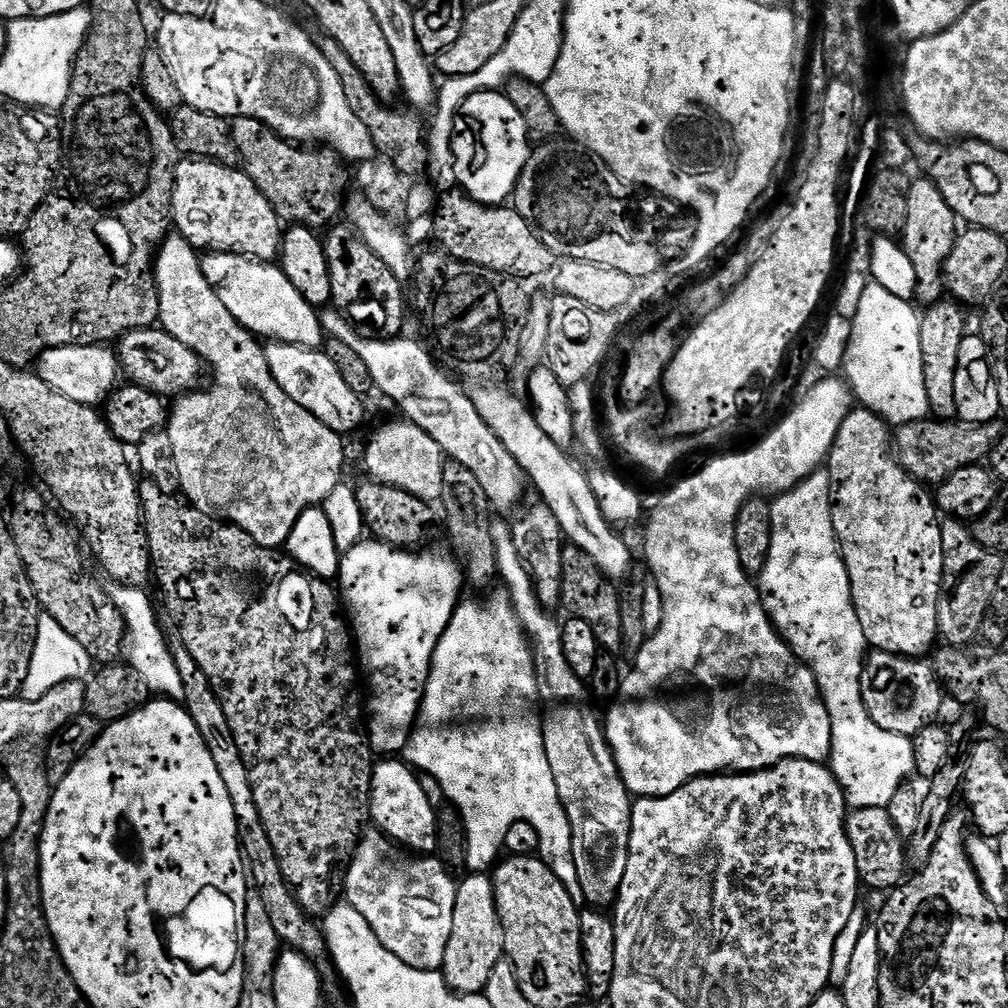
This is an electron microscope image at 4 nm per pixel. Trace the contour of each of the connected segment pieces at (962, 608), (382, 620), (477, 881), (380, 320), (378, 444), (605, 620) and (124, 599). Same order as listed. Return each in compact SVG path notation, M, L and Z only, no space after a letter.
M948 518L940 525L942 550L944 551L944 581L940 583L938 602L939 635L944 636L949 645L968 646L980 635L980 627L988 613L998 578L1006 571L1001 557L982 546L972 535L969 525L955 518Z
M365 538L361 540L360 543L355 544L349 552L343 553L340 558L338 592L342 597L342 604L346 609L347 619L354 629L354 644L358 649L358 668L362 673L363 683L364 680L368 683L368 708L366 704L368 743L372 745L373 753L383 754L388 758L403 753L404 747L408 745L408 739L412 737L412 729L416 727L416 716L420 712L420 703L424 697L424 687L428 681L428 674L432 669L434 650L440 641L440 636L446 630L450 618L456 613L457 604L461 603L462 595L460 596L460 591L466 588L466 577L459 559L457 559L455 555L447 554L448 556L443 556L442 553L435 552L432 548L427 548L428 547L425 547L423 550L405 550L403 548L393 548L391 544L383 544L380 540L375 538Z
M468 874L465 880L459 881L454 902L454 926L450 930L450 942L446 946L446 958L444 959L443 974L451 988L456 992L483 992L486 982L490 982L490 973L494 966L505 959L504 931L500 925L500 919L496 913L496 899L494 898L494 886L492 877L488 874Z
M351 226L327 229L323 237L326 258L330 266L332 304L361 336L369 338L396 338L404 328L404 287L405 285L366 246L360 233Z
M397 418L389 424L384 424L368 440L368 449L364 452L364 468L368 471L367 475L380 484L388 484L391 488L406 490L406 494L414 494L414 498L422 498L429 502L440 500L442 494L442 470L446 463L446 453L422 430L418 425L410 420Z
M575 546L565 547L562 554L562 594L563 607L569 608L575 619L586 622L590 630L594 630L594 638L598 638L601 649L613 654L624 647L622 642L622 610L620 609L620 593L617 585L605 576L596 565L594 558Z
M116 586L113 589L110 595L114 606L122 614L126 629L123 655L126 657L128 667L137 672L142 682L146 682L149 693L159 694L161 697L177 702L183 701L182 674L178 674L178 666L172 657L169 641L164 641L164 632L156 621L156 610L148 601L147 591L144 588L127 586Z

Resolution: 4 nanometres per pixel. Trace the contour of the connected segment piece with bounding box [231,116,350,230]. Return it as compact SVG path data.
M238 116L231 125L242 171L251 178L254 186L258 186L258 190L262 190L266 202L274 206L285 225L324 230L335 221L332 219L339 212L341 215L346 204L344 191L348 184L350 188L350 172L344 169L347 167L335 152L324 146L301 146L286 140L258 118Z

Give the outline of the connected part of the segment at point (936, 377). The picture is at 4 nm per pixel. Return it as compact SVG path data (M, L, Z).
M945 298L936 301L920 317L922 379L926 381L926 398L931 415L941 420L950 420L956 416L954 377L958 374L958 350L962 350L966 335L963 311L965 309L955 299Z

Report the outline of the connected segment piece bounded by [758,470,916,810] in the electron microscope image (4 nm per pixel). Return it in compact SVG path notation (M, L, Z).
M827 471L811 472L795 488L779 493L771 501L771 505L770 554L766 558L766 566L758 574L760 601L781 640L785 640L792 653L816 675L832 727L830 767L842 786L847 807L852 810L887 808L890 798L898 794L901 784L915 773L914 750L909 737L882 730L878 723L870 718L863 704L859 676L862 674L866 657L866 641L862 634L862 622L858 622L858 614L852 605L852 583L844 559L840 556L840 543L834 534L832 491Z

